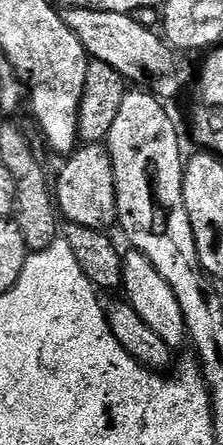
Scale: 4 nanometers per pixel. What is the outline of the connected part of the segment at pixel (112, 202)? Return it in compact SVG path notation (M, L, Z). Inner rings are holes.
M85 144L67 158L60 178L54 181L54 197L63 220L73 221L93 230L107 230L117 224L117 170L112 168L111 156L103 144Z

